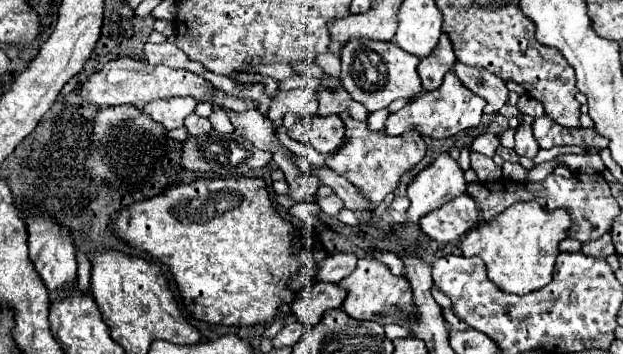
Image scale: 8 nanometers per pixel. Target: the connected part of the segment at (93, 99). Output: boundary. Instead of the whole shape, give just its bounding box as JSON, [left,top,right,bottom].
[78,57,258,111]

